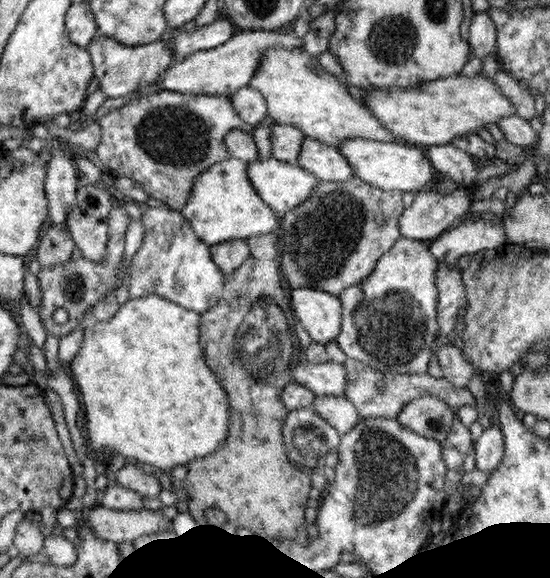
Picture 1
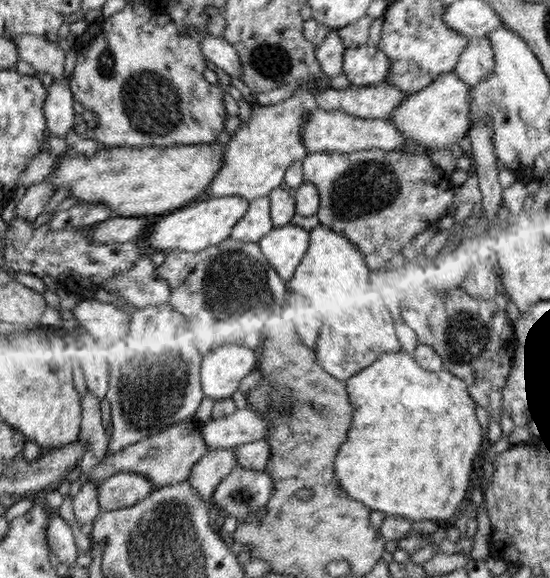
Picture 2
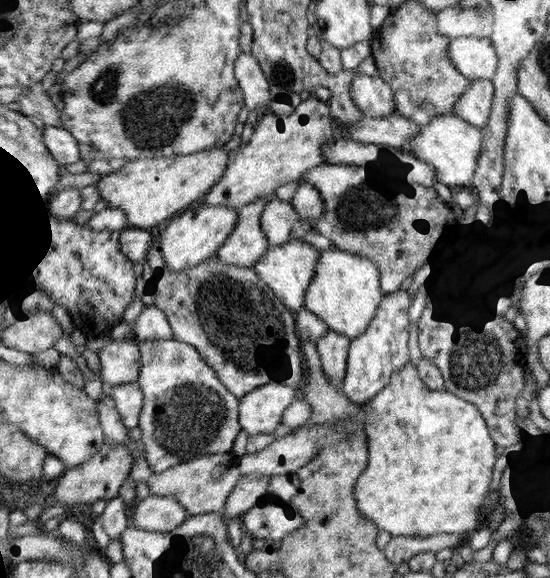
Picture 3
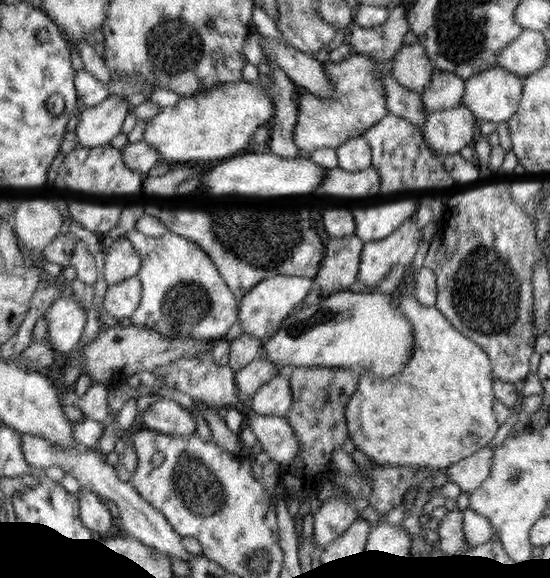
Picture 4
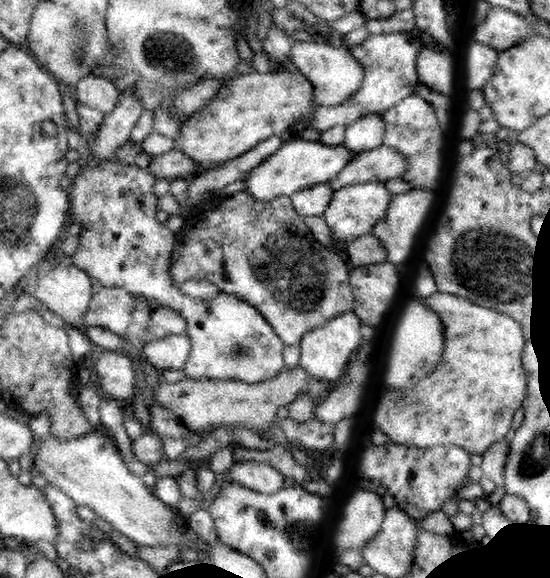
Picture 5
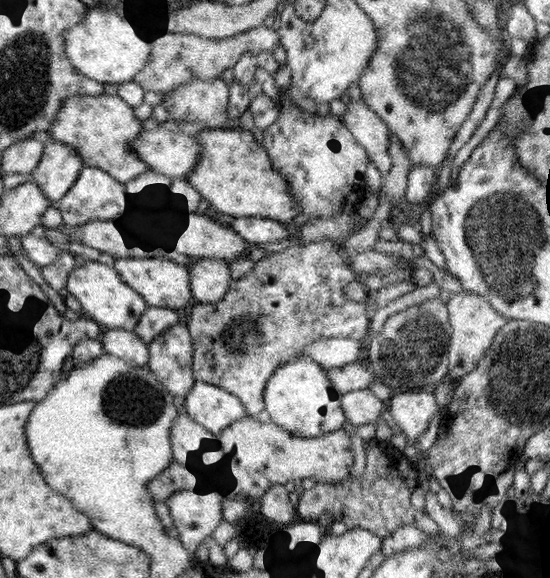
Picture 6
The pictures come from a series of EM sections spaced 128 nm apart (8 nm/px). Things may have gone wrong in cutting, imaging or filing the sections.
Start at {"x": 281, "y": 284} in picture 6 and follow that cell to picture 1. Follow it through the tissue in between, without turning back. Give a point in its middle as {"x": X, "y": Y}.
{"x": 334, "y": 240}

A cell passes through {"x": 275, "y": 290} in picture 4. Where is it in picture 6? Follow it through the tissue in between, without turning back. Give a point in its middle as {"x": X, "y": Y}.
{"x": 212, "y": 407}

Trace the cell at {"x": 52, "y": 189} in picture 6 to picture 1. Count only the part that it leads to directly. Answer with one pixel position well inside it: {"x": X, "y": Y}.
{"x": 182, "y": 8}

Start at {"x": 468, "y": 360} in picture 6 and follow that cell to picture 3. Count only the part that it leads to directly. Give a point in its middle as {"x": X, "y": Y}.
{"x": 32, "y": 332}

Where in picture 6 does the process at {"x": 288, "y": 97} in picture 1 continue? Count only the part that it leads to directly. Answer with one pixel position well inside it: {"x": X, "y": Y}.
{"x": 100, "y": 127}

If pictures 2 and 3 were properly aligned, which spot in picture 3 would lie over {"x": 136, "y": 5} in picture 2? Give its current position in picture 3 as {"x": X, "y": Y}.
{"x": 137, "y": 33}

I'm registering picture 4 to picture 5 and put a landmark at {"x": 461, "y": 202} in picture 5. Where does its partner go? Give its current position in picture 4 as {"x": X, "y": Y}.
{"x": 480, "y": 209}

